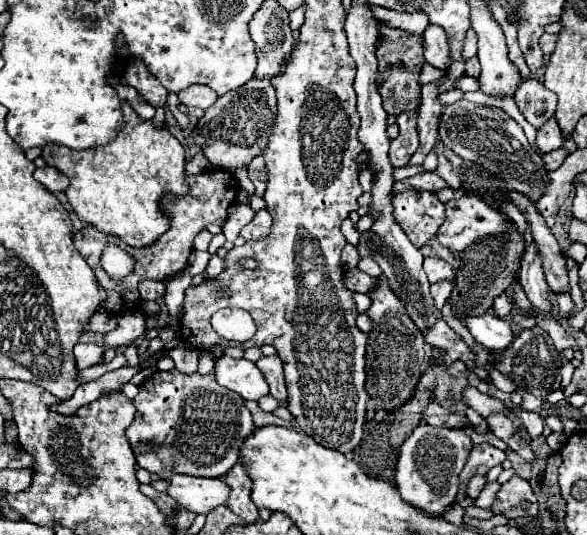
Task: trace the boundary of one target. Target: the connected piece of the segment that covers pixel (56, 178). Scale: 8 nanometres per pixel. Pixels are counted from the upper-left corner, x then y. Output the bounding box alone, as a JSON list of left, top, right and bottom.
[34,167,68,193]

